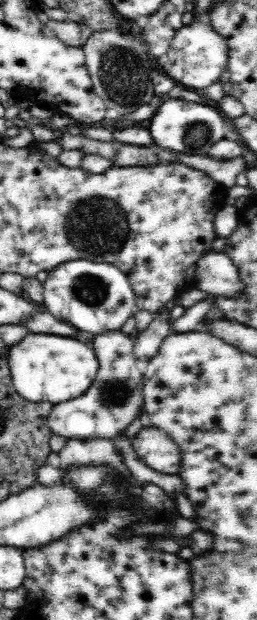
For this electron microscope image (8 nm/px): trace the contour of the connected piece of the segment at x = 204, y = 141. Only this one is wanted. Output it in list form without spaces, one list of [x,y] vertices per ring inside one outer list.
[[[171,99],[159,107],[159,111],[149,119],[149,133],[155,145],[167,151],[175,153],[185,153],[185,155],[205,155],[217,141],[221,139],[235,139],[235,125],[219,115],[213,107],[209,105],[197,105],[197,103],[187,103],[181,99]]]

